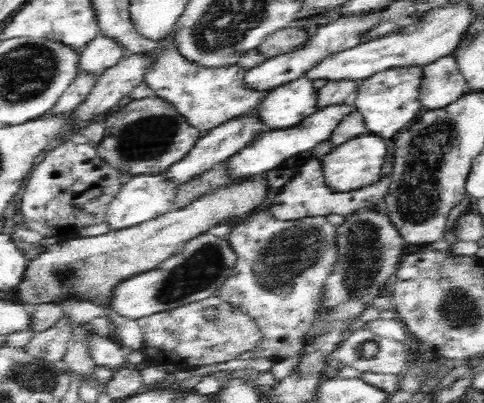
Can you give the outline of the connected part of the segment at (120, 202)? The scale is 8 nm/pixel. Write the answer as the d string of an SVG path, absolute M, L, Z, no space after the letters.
M161 174L132 177L129 182L121 186L117 193L114 193L114 196L111 196L110 202L106 204L104 224L108 225L109 232L122 232L122 230L144 224L155 216L166 214L168 210L174 210L174 207L170 207L170 202L174 198L176 188L176 185L164 179L164 175Z

